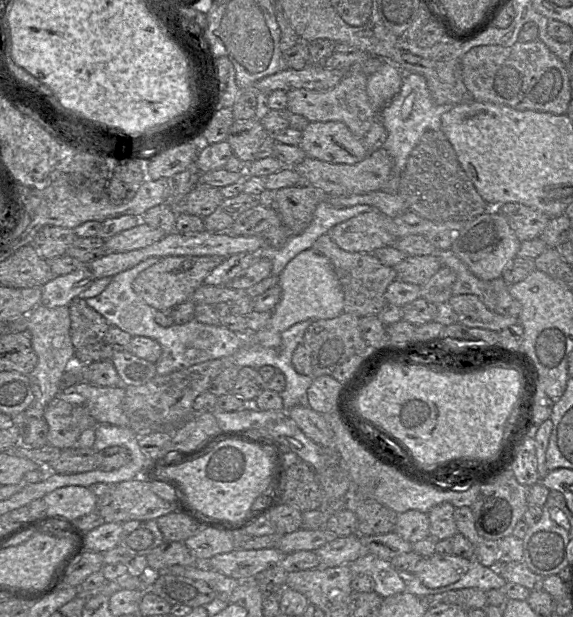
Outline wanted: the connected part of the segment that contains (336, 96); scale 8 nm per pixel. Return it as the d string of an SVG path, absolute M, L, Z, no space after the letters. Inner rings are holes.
M347 73L335 87L328 90L295 89L287 93L287 109L291 114L305 117L310 123L339 121L344 123L358 138L363 138L369 131L375 115L368 94L368 77L363 73Z

